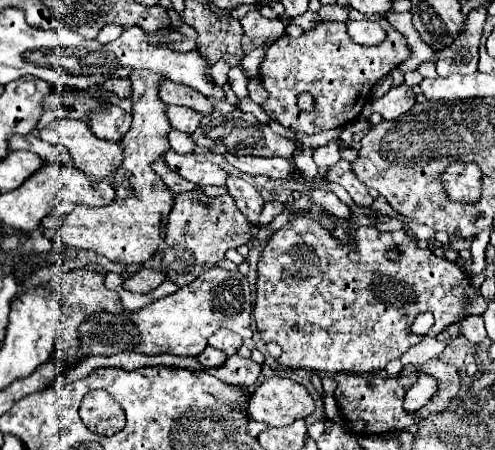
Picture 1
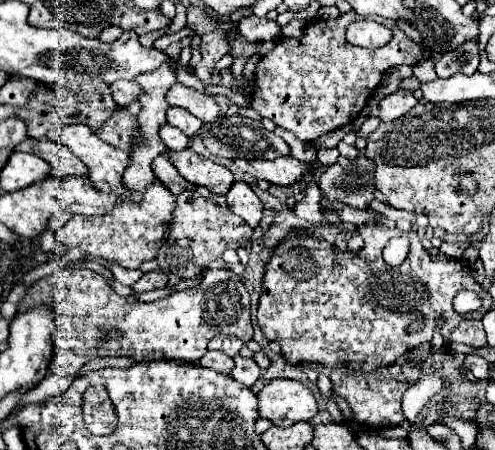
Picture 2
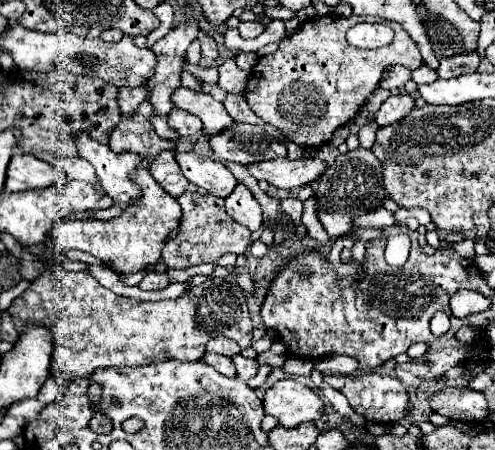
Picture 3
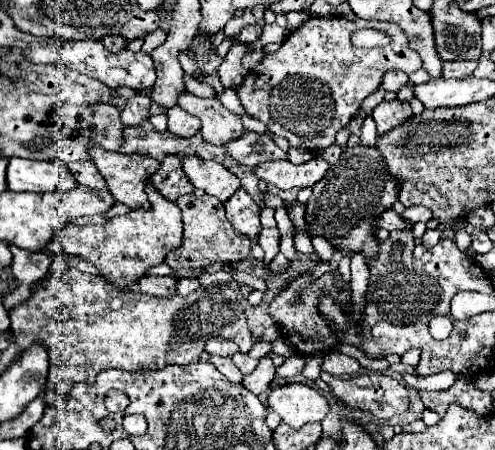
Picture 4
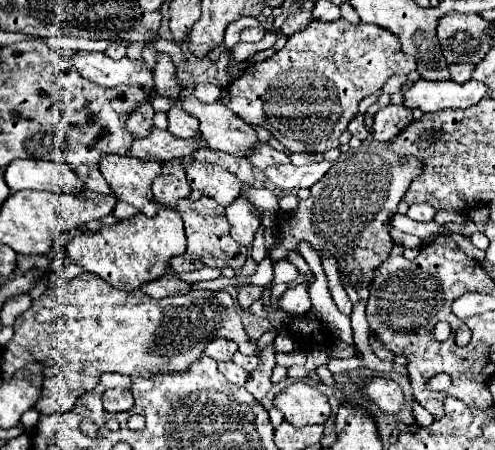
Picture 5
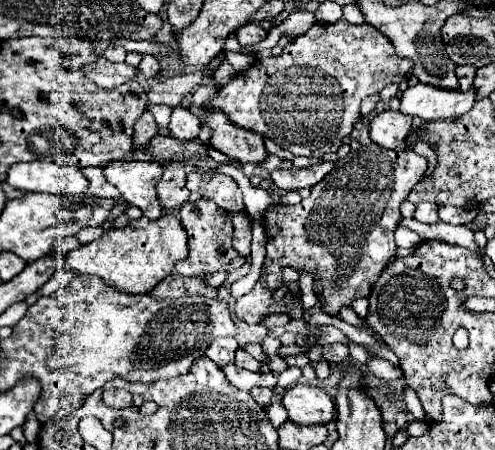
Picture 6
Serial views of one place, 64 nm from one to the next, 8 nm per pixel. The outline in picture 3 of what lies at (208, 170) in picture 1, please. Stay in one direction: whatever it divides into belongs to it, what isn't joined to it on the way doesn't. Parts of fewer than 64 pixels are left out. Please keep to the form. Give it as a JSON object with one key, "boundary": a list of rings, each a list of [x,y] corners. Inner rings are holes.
{"boundary":[[[192,150],[176,152],[176,162],[178,162],[182,174],[192,184],[204,188],[208,194],[226,198],[236,186],[236,178],[224,164],[210,160],[210,158],[202,158]]]}

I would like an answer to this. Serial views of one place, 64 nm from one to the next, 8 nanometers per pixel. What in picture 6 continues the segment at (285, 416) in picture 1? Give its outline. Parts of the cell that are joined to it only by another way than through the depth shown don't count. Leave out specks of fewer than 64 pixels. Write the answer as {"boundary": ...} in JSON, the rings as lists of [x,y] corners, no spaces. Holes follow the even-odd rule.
{"boundary":[[[294,384],[286,390],[282,404],[288,412],[288,420],[300,426],[328,424],[334,418],[332,398],[310,384]]]}

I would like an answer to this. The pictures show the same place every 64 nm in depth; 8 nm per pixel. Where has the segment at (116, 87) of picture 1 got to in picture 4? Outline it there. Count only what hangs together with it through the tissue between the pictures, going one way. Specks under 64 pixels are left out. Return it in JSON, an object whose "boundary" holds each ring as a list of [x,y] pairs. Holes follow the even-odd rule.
{"boundary":[[[136,92],[136,96],[132,96],[132,100],[124,106],[122,122],[124,122],[126,126],[136,126],[136,124],[144,122],[150,104],[152,104],[152,100],[150,100],[148,94],[144,94],[144,92]]]}

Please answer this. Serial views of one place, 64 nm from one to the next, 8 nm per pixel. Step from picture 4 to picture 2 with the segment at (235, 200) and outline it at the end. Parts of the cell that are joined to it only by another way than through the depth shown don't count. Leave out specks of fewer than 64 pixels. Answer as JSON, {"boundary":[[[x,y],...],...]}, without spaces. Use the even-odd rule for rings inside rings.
{"boundary":[[[234,182],[232,188],[230,188],[228,194],[226,194],[226,200],[228,200],[230,208],[232,208],[242,220],[248,222],[248,226],[256,228],[256,226],[260,224],[264,204],[260,202],[260,198],[256,196],[256,192],[252,190],[250,184],[246,184],[246,182]]]}

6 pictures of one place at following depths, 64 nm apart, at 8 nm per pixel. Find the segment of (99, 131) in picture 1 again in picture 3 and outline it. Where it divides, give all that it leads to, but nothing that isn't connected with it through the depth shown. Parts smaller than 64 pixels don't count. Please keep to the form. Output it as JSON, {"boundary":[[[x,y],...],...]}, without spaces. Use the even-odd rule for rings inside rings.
{"boundary":[[[132,114],[122,116],[120,124],[112,128],[108,136],[108,146],[114,152],[134,152],[144,158],[154,158],[162,150],[172,150],[174,144],[156,136],[148,118]]]}

